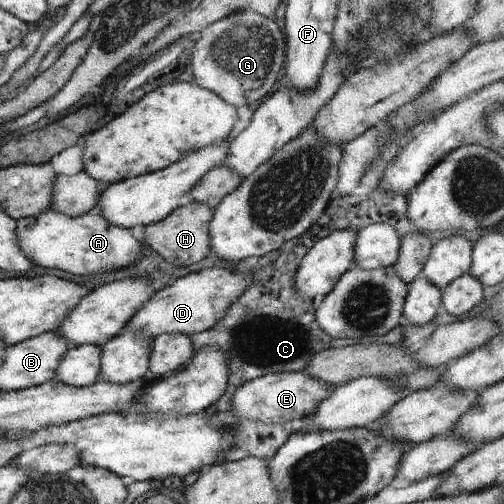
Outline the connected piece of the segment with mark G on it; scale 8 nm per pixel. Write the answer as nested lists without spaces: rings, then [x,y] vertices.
[[[247,10],[231,14],[201,32],[202,36],[195,42],[192,52],[191,66],[194,74],[194,82],[210,92],[220,96],[224,102],[238,108],[250,106],[264,96],[268,96],[272,86],[281,80],[286,66],[286,40],[285,34],[276,26],[276,22]]]

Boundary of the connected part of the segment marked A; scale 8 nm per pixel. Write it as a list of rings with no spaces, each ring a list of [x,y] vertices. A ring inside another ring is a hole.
[[[94,206],[90,212],[82,216],[72,217],[62,212],[56,213],[51,208],[35,217],[26,217],[16,221],[16,238],[20,244],[20,252],[36,266],[44,266],[48,270],[62,270],[74,276],[94,276],[102,272],[122,270],[140,258],[140,242],[132,235],[131,229],[112,226],[102,216],[102,210]]]

